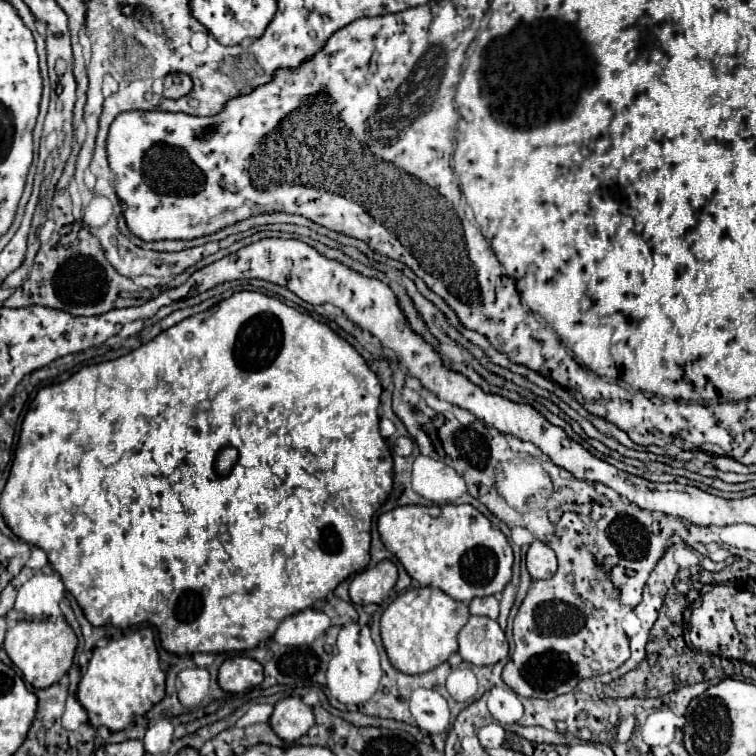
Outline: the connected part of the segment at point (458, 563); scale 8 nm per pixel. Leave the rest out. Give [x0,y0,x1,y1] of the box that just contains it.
[377,505,513,603]

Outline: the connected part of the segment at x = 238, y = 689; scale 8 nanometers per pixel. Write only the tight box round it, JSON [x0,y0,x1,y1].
[219,655,263,693]

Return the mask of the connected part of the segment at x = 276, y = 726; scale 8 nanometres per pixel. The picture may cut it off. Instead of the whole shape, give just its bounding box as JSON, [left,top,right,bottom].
[269,697,315,743]

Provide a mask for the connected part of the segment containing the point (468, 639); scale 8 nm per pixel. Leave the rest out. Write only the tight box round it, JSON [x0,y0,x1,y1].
[459,617,509,665]

